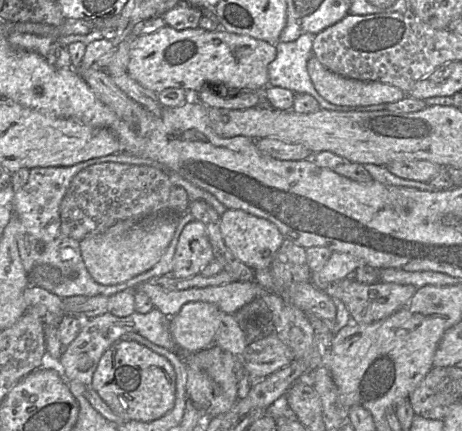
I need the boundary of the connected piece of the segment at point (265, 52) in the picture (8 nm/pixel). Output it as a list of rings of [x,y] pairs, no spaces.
[[[165,25],[132,42],[126,73],[155,93],[167,88],[196,92],[213,88],[229,95],[242,91],[263,92],[269,87],[268,66],[276,56],[275,44],[247,35],[201,28],[179,31]]]

